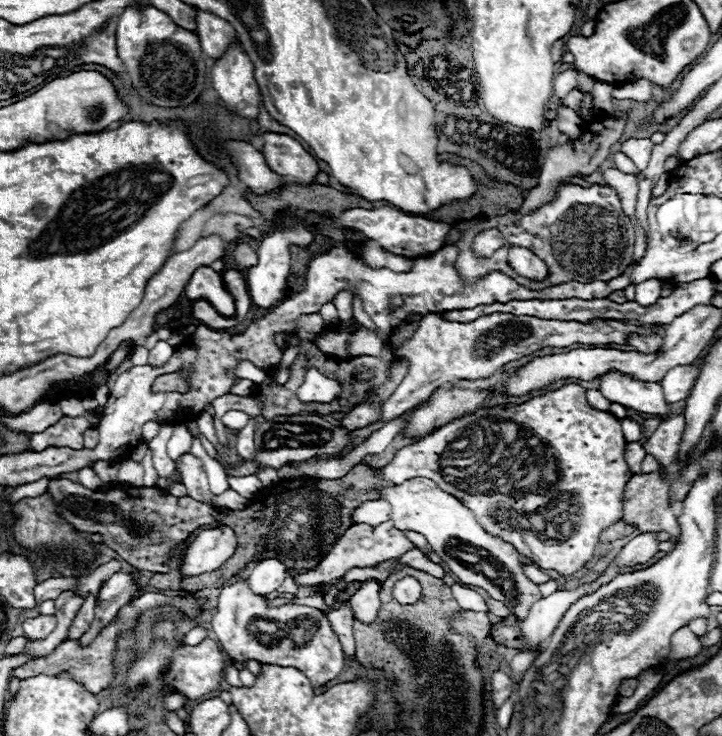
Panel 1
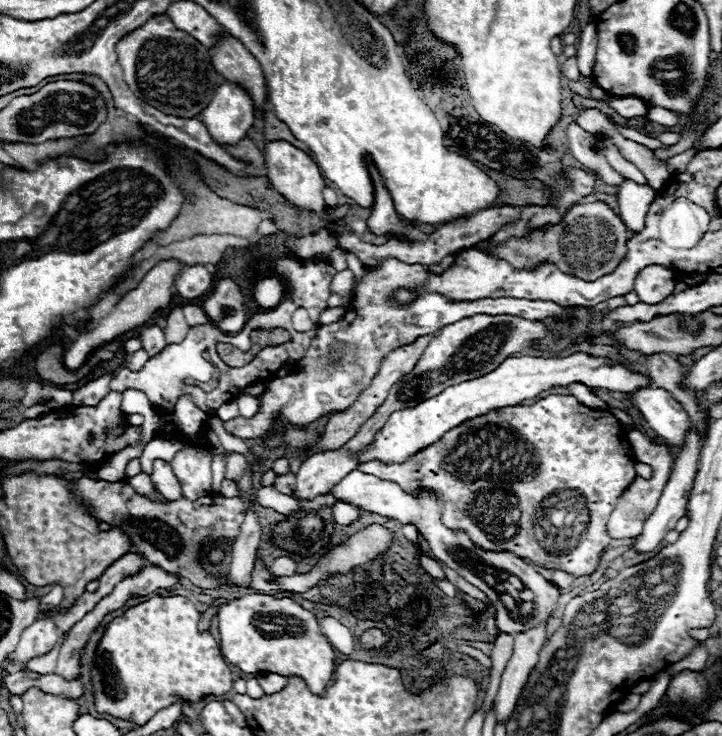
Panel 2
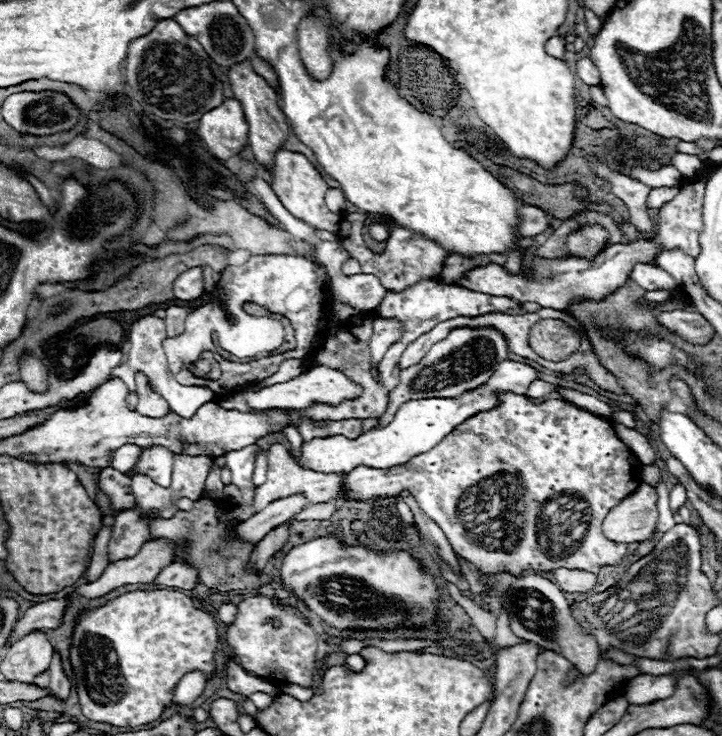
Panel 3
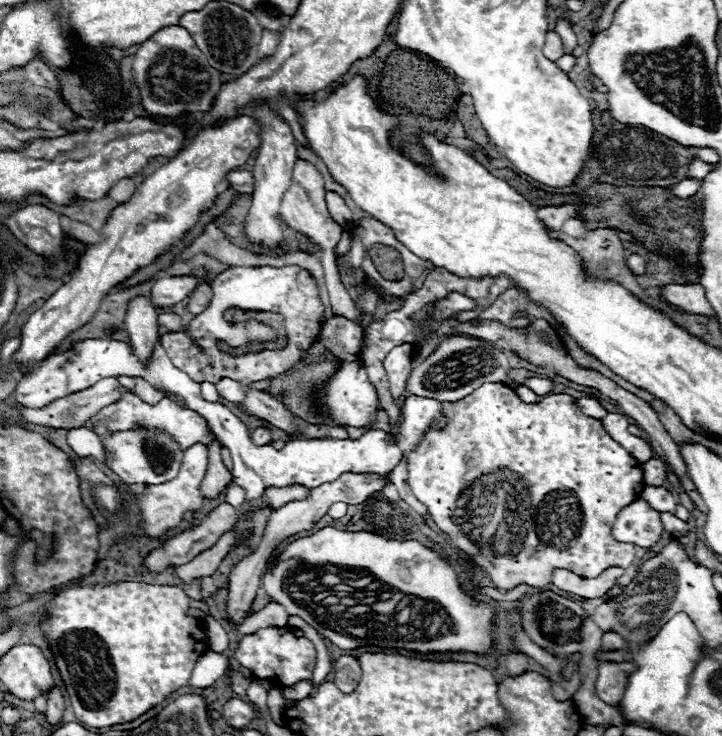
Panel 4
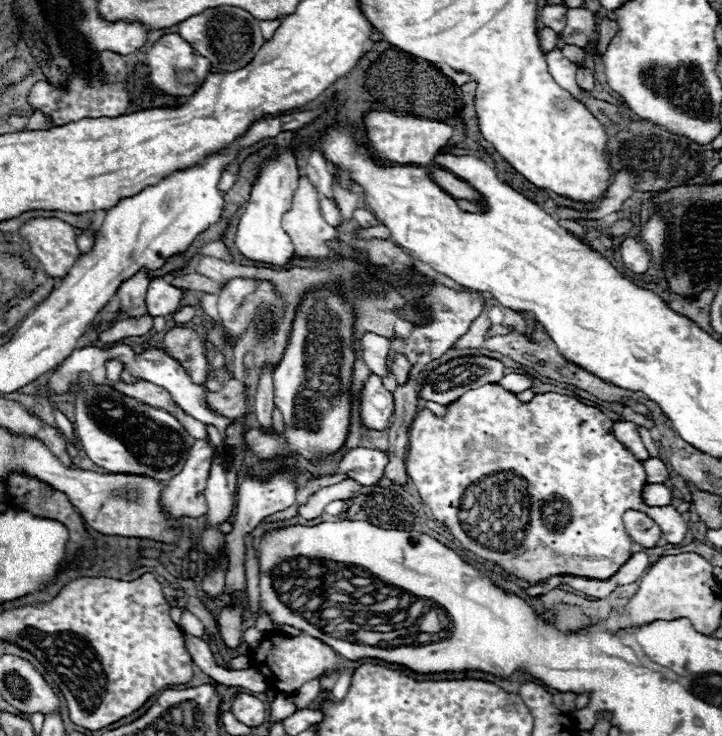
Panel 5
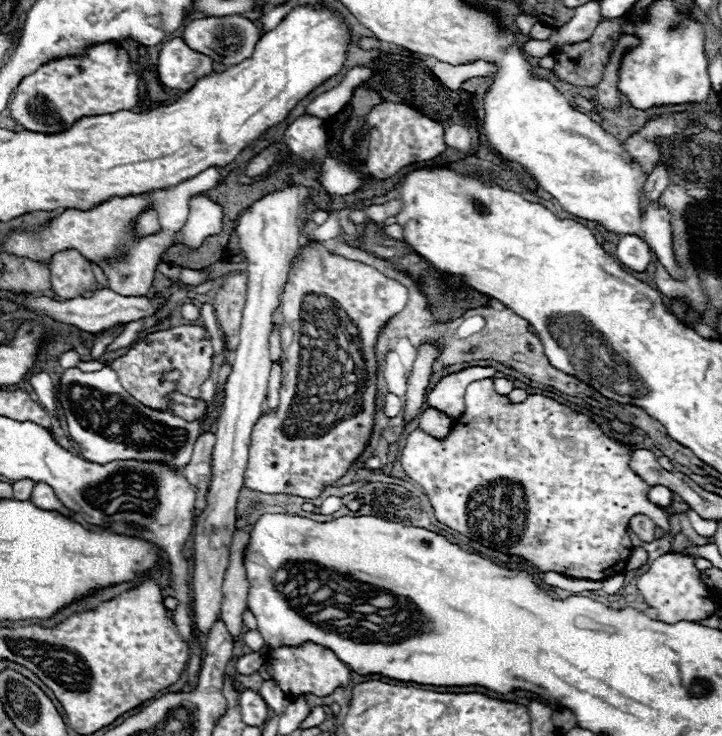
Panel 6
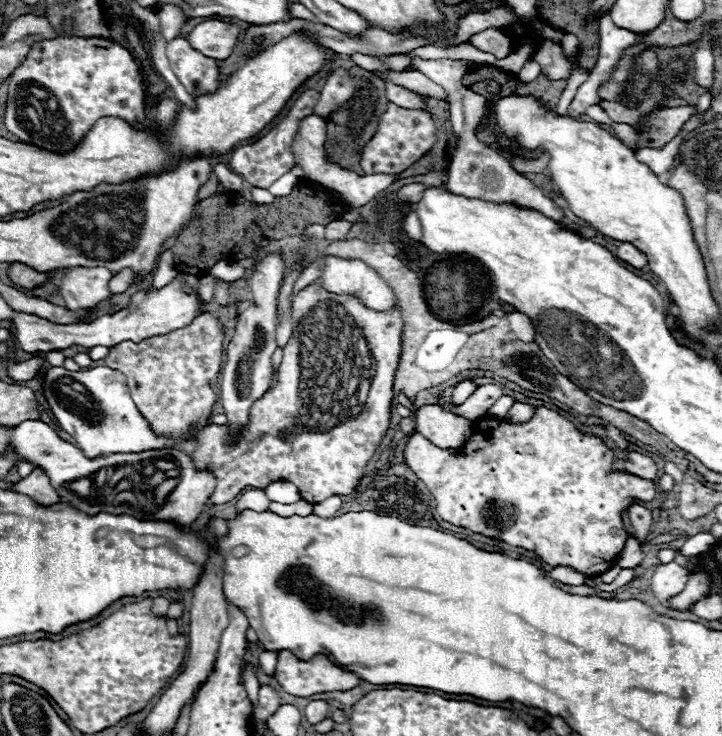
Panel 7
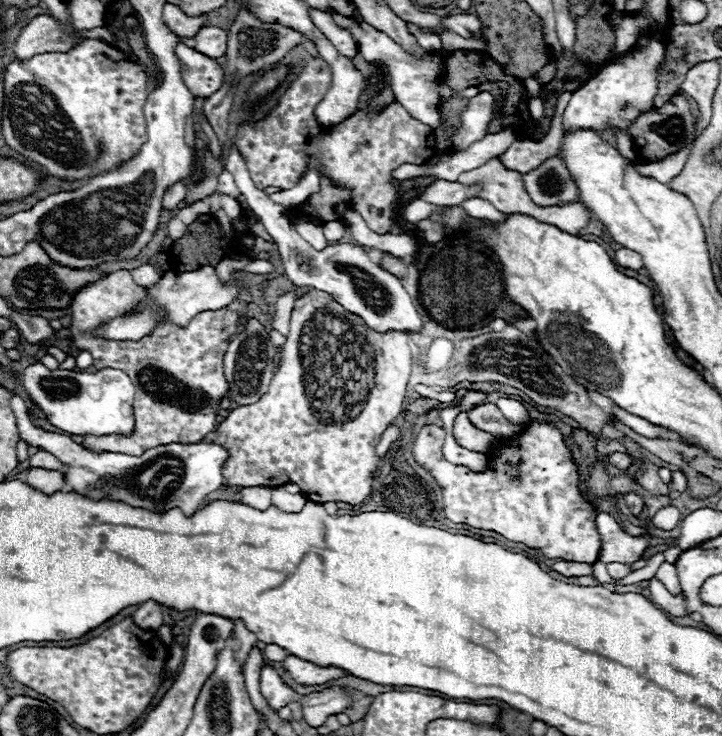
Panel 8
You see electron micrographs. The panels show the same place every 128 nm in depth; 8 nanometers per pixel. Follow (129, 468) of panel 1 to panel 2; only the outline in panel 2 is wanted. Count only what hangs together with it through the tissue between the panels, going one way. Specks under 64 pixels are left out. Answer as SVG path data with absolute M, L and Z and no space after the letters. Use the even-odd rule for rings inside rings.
M140 472L140 474L136 474L136 476L126 476L124 480L126 480L136 492L142 492L142 496L150 496L152 500L157 502L166 501L162 494L154 488L154 484L150 482L150 476L148 476L148 474Z

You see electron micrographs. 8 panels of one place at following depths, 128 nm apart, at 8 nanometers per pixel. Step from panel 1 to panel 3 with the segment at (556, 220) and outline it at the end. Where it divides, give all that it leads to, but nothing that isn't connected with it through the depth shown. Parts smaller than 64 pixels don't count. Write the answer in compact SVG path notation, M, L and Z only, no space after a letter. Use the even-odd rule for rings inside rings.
M586 224L566 236L566 248L574 258L596 258L608 248L608 232L600 224Z

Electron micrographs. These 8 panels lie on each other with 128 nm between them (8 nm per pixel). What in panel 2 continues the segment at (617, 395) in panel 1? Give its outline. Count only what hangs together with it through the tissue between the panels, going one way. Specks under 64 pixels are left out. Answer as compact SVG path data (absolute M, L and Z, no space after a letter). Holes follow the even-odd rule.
M640 388L630 392L628 400L642 412L658 436L668 440L674 448L682 446L684 434L690 430L692 420L670 392L664 388Z

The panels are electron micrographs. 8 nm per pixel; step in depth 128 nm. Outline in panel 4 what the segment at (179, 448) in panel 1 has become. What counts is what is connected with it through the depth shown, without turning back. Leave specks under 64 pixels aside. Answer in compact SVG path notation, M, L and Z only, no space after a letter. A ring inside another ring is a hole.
M72 428L68 430L68 444L80 456L92 456L98 462L106 462L106 450L100 438L88 428Z

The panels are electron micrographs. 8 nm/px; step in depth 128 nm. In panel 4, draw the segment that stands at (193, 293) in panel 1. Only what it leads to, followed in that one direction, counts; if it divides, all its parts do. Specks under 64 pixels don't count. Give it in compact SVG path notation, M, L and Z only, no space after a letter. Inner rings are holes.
M170 276L170 278L160 278L154 288L152 288L152 296L154 296L154 304L160 308L168 308L176 302L186 300L192 290L196 288L198 278L196 276Z

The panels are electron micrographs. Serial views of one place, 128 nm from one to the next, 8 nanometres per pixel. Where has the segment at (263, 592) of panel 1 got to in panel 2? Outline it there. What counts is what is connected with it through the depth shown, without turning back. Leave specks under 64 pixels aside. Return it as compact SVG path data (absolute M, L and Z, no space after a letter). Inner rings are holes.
M280 556L268 566L268 570L278 572L280 576L290 576L290 574L296 572L296 562L292 558L288 558L288 556Z

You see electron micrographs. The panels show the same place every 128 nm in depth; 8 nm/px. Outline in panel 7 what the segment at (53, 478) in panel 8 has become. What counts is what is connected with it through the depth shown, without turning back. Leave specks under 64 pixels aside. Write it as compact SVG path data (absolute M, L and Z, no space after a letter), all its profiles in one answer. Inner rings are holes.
M40 468L32 470L32 474L28 478L12 484L10 490L20 492L20 494L26 494L26 496L30 496L32 500L36 500L42 506L52 506L52 504L58 504L60 502L60 496L54 490L54 486L50 484L50 478Z

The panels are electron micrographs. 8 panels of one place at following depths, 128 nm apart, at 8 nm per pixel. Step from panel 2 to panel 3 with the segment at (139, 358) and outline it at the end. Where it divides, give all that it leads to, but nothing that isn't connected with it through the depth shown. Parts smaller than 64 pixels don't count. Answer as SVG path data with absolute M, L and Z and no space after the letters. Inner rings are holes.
M142 372L135 375L135 383L138 386L138 412L144 416L152 416L158 418L162 416L162 396L154 394L148 384L146 384L146 376Z

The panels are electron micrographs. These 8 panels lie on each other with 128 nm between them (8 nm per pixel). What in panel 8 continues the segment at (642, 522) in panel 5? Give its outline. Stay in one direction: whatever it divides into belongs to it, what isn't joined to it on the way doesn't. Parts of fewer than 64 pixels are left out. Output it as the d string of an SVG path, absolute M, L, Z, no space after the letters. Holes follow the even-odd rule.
M626 492L624 498L626 498L626 506L634 512L634 516L640 516L642 510L644 510L644 500L642 500L642 496L640 496L640 494L634 494L634 492Z

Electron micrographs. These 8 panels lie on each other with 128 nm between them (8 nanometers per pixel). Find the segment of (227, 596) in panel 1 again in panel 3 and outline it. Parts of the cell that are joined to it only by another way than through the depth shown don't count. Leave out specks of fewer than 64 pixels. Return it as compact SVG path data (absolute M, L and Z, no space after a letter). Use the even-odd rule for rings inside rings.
M252 444L246 446L238 452L228 452L226 458L226 466L232 472L232 484L240 488L242 492L242 502L240 504L248 504L254 500L254 492L256 486L252 484L252 470L254 470L254 450L258 450L260 446ZM266 596L242 600L234 622L226 626L226 644L236 662L256 676L298 684L302 688L320 686L322 682L322 674L316 672L318 636L314 628L304 622L302 612L296 606L270 604L270 598Z

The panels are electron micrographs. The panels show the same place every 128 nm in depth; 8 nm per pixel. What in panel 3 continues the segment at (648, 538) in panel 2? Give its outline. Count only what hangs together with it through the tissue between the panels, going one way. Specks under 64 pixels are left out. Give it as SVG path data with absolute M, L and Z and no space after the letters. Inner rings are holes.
M678 482L678 484L674 484L672 490L670 490L670 510L672 510L672 512L678 512L678 508L684 506L684 504L686 504L686 490L684 490L684 486Z

